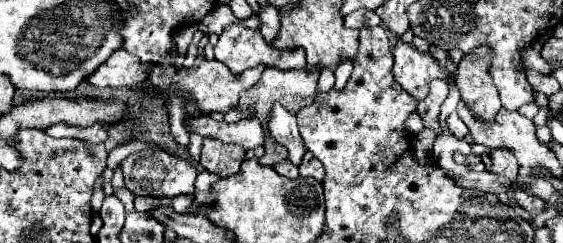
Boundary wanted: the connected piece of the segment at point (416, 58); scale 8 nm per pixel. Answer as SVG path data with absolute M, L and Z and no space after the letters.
M401 37L393 47L393 59L395 59L393 75L397 83L417 99L427 97L429 79L433 77L447 79L447 71L435 59L431 59L429 53L415 49L411 43L405 43Z

